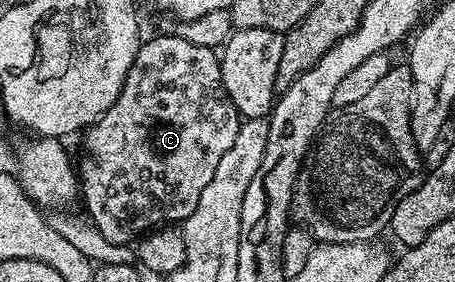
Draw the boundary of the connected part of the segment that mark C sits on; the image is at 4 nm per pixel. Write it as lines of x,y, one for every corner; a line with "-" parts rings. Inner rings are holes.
173,33
158,35
139,46
136,57
126,74
124,85
118,94
118,100
104,112
97,121
85,128
86,135
86,164
80,167
80,199
86,202
86,211
89,222
93,223
105,241
133,244
143,233
151,229
161,228
163,225
178,225
190,216
196,209
196,201
200,201
200,193
212,181
212,173
216,173
216,165
220,165
220,157
232,149
232,141
236,141
236,133
240,116
238,110
232,105
228,93
224,89
222,80
222,65
215,48
204,45
192,45
192,41
184,41
184,37

